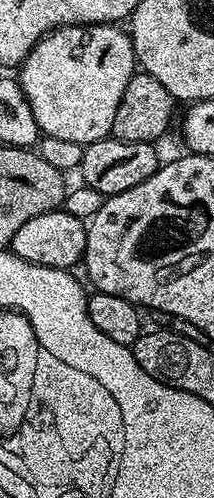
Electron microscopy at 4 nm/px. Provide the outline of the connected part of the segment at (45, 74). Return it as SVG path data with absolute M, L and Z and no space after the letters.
M112 23L59 27L41 39L28 53L20 65L20 82L43 136L61 137L63 141L76 141L85 145L110 135L116 121L116 109L120 109L120 97L124 97L128 81L136 74L134 45L129 34L120 28Z

